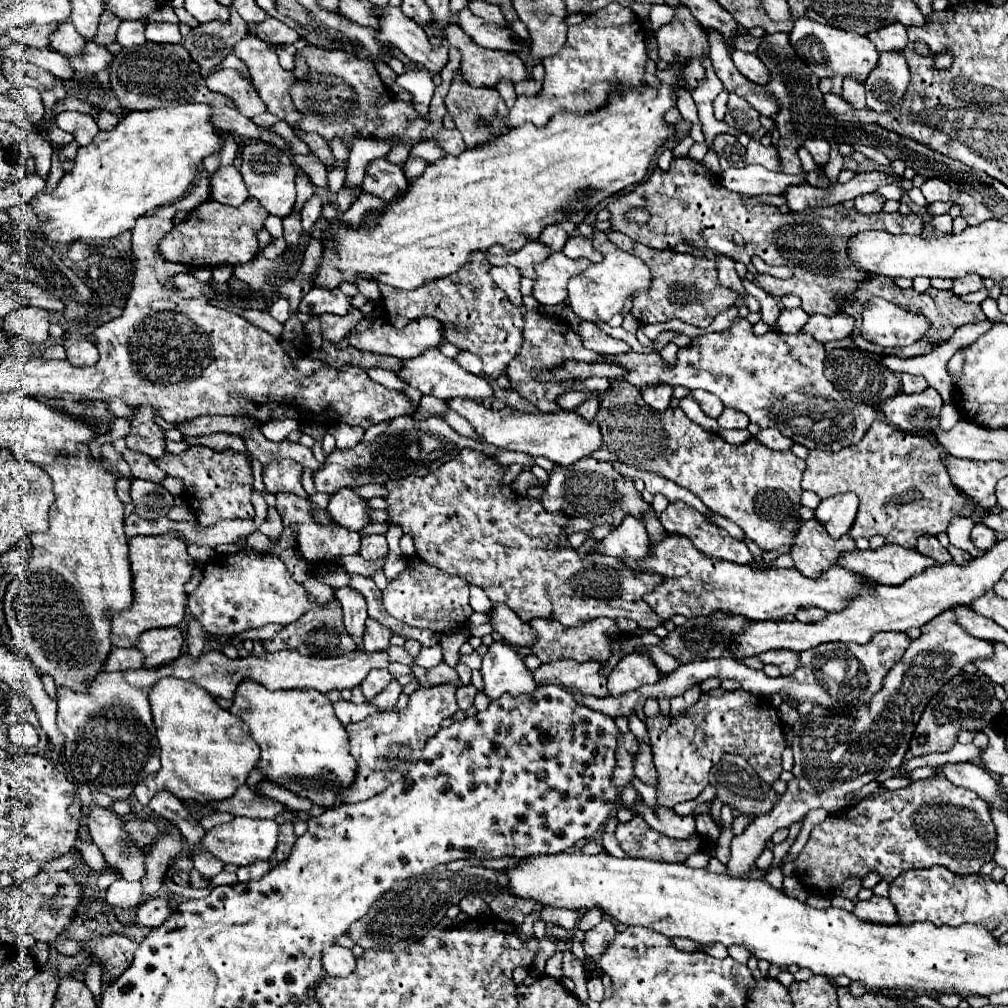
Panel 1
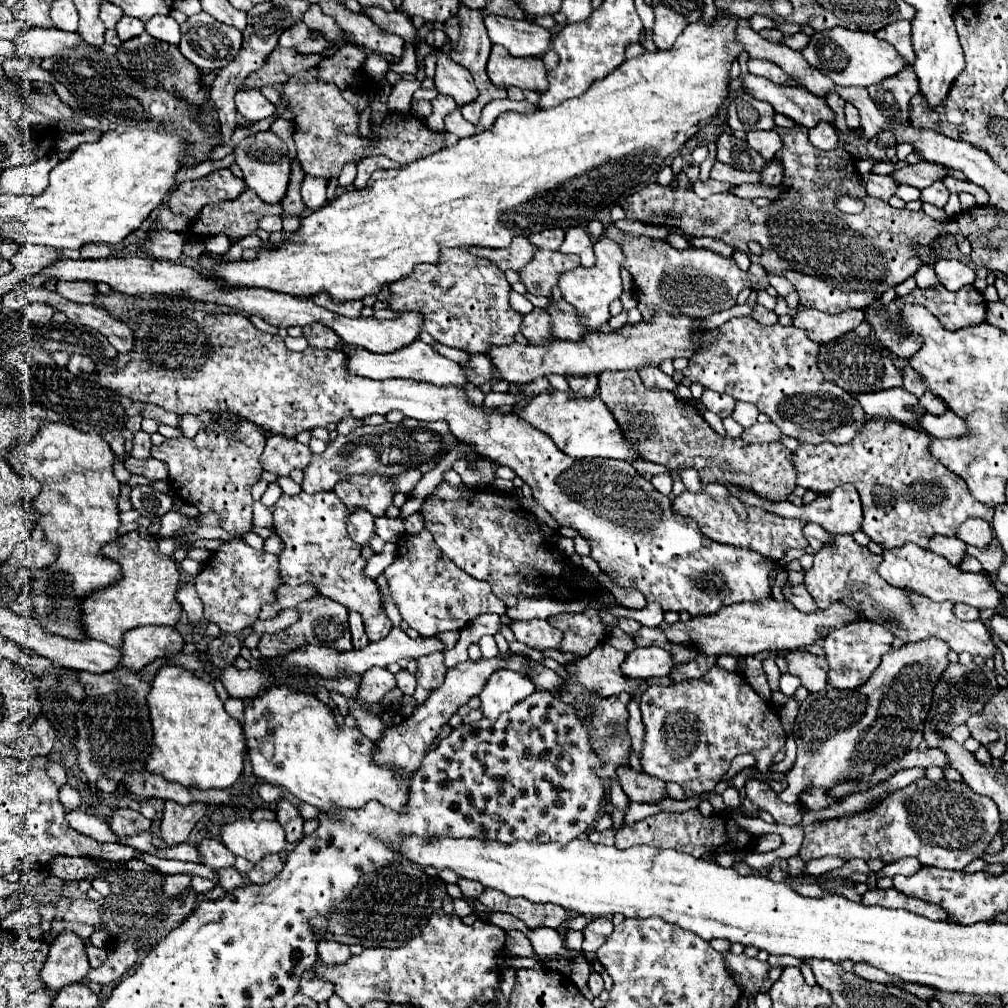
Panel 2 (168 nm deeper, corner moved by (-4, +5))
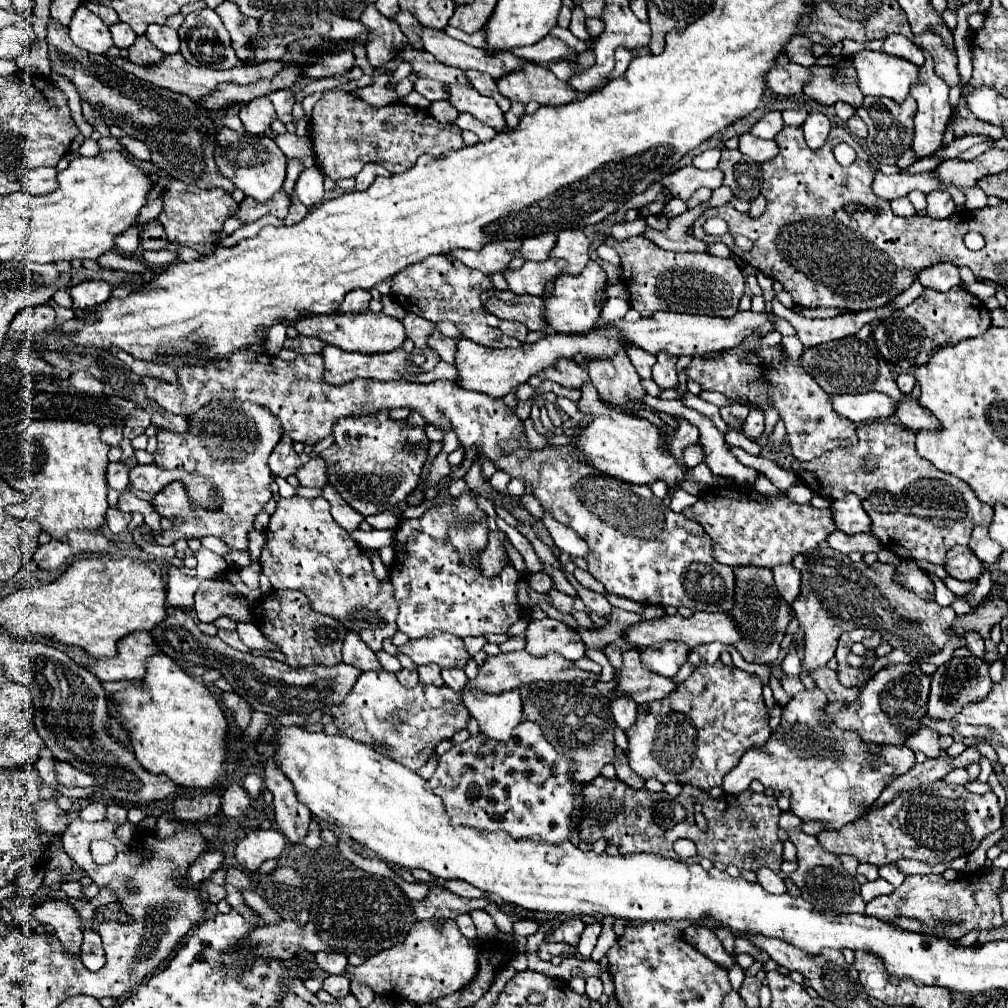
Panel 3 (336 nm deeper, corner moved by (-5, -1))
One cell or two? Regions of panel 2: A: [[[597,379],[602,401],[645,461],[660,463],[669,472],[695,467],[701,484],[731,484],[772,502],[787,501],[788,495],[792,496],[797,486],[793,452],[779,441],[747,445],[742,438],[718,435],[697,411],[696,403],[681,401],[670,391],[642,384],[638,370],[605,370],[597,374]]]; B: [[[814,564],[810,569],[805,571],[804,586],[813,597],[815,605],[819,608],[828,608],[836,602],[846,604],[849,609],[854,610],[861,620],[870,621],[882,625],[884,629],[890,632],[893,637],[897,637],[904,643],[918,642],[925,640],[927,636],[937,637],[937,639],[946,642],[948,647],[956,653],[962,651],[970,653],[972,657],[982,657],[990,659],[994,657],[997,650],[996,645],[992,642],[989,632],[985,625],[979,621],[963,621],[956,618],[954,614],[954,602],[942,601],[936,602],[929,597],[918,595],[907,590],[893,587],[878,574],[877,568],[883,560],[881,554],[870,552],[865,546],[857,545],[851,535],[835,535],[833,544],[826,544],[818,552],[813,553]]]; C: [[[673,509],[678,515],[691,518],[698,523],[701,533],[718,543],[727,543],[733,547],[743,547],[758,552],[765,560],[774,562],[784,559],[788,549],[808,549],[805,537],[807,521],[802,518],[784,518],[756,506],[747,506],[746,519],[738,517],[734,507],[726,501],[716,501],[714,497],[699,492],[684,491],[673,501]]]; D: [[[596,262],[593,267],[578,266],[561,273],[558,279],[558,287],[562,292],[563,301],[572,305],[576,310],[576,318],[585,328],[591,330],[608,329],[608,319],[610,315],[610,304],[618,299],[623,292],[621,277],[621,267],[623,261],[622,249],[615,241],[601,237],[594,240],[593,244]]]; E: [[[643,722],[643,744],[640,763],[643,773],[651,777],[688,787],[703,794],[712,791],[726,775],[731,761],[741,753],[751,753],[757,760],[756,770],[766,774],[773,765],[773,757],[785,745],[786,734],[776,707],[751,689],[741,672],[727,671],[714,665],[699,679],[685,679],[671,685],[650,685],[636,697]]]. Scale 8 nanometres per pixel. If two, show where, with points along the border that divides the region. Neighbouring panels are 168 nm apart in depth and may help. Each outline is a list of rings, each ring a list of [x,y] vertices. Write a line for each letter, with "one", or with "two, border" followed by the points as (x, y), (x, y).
A: one
B: one
C: one
D: one
E: one

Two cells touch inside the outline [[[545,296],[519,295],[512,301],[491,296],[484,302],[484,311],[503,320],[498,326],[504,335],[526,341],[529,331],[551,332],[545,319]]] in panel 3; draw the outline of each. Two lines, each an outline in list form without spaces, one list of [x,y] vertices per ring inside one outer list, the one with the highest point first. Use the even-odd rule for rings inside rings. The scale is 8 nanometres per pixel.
[[[519,295],[512,301],[491,296],[484,302],[484,311],[501,320],[522,323],[529,331],[551,332],[545,319],[545,296]]]
[[[503,320],[498,328],[503,331],[504,335],[509,335],[509,337],[514,337],[521,341],[521,344],[526,341],[526,337],[529,333],[529,329],[527,329],[527,327],[524,327],[522,323],[515,321]]]

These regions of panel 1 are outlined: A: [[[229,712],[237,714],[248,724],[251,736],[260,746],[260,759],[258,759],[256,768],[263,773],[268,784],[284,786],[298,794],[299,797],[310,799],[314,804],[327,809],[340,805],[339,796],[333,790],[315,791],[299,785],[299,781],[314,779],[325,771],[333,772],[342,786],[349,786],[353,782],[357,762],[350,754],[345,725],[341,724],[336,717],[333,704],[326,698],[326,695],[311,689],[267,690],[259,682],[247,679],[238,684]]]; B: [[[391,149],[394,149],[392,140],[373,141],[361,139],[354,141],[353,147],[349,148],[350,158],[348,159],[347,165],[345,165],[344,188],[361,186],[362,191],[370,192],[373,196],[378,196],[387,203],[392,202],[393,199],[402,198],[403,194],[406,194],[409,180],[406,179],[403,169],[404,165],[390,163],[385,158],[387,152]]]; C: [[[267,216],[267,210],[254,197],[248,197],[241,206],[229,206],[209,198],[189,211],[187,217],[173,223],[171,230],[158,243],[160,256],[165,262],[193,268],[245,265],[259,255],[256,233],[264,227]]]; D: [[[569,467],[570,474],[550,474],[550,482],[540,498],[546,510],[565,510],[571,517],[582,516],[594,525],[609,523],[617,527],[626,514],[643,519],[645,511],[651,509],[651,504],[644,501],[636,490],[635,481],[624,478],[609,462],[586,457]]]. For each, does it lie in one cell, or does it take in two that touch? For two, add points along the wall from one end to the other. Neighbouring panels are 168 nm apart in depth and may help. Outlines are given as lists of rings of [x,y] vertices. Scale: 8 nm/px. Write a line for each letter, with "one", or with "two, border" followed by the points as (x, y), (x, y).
A: one
B: two, border (384, 157), (377, 157), (367, 165), (361, 185)
C: one
D: one

